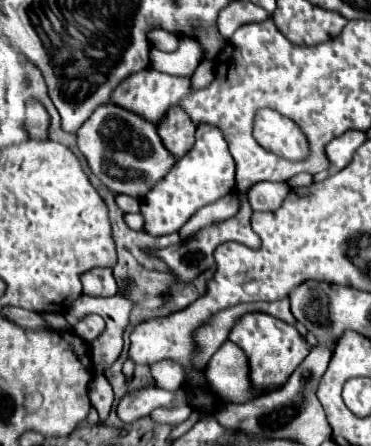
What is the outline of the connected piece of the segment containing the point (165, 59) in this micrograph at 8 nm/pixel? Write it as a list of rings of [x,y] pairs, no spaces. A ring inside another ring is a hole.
[[[181,38],[179,50],[175,52],[161,52],[151,48],[151,68],[165,74],[177,72],[177,76],[193,76],[203,60],[205,48],[201,48],[201,44],[197,44],[193,38]]]

